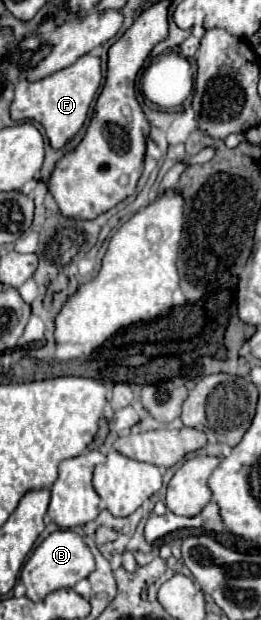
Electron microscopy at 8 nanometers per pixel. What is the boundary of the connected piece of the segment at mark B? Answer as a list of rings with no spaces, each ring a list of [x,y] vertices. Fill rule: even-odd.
[[[77,525],[73,529],[59,527],[33,551],[33,555],[21,569],[21,581],[23,581],[23,585],[27,589],[27,597],[31,601],[35,601],[35,603],[43,601],[49,593],[53,593],[61,587],[75,587],[77,581],[85,579],[95,569],[93,553],[91,553],[91,547],[85,537],[91,539],[85,533],[85,525]]]

